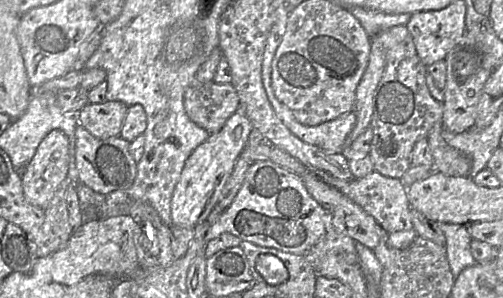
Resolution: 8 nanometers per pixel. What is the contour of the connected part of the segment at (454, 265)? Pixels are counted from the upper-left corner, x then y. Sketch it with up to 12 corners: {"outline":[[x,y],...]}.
{"outline":[[441,223],[452,274],[476,264],[468,225]]}

